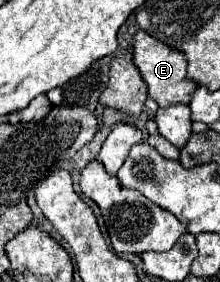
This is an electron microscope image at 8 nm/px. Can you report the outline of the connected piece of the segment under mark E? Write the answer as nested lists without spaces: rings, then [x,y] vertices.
[[[137,30],[133,36],[133,62],[139,68],[143,82],[149,88],[149,98],[153,98],[161,108],[167,108],[173,104],[189,104],[191,94],[197,88],[197,84],[193,84],[191,80],[189,80],[189,84],[185,84],[187,60],[181,52],[169,48],[167,44],[161,44],[153,36],[149,36],[147,32]]]

